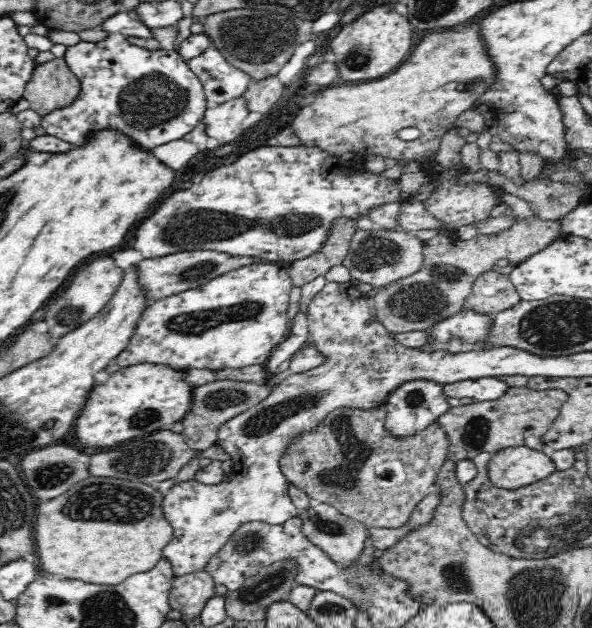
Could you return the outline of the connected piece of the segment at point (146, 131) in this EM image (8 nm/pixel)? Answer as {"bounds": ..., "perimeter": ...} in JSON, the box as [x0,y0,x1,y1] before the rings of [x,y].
{"bounds":[41,34,207,149],"perimeter":[[[108,34],[97,43],[80,41],[67,47],[63,59],[71,73],[79,78],[81,89],[67,107],[53,109],[41,117],[41,126],[47,135],[58,137],[74,147],[88,143],[99,129],[117,129],[125,137],[131,137],[141,149],[153,149],[186,136],[204,118],[207,97],[203,83],[175,50],[147,49],[131,44],[123,34]]]}

